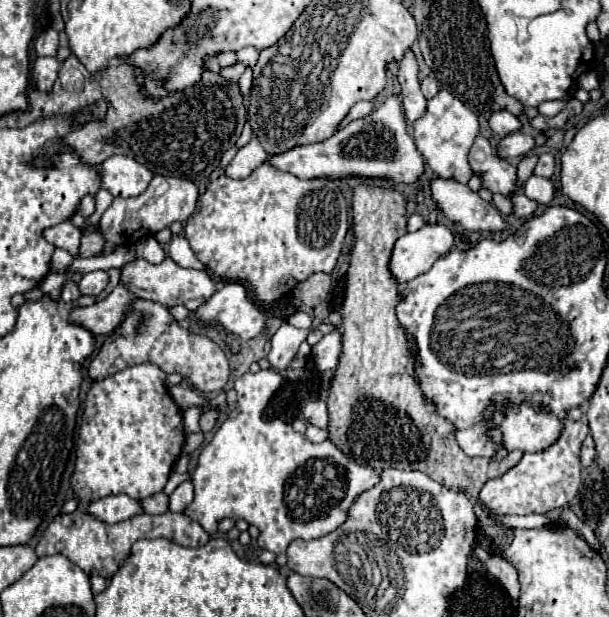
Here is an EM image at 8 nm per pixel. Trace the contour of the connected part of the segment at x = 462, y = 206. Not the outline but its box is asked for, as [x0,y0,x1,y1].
[428,178,506,232]

